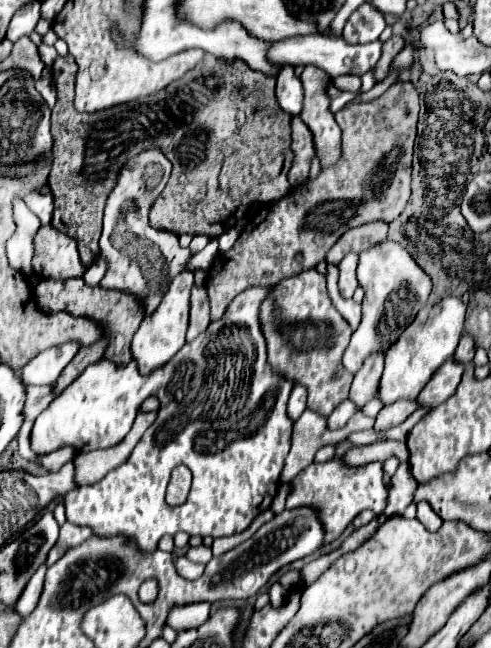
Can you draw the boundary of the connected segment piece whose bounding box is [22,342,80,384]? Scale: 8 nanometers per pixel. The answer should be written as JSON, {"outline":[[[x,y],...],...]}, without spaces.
{"outline":[[[66,342],[62,346],[48,348],[46,352],[30,360],[26,368],[22,368],[22,380],[26,384],[54,384],[78,350],[78,342]]]}

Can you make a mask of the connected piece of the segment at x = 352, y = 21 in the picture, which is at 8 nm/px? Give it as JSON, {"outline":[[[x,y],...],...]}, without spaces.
{"outline":[[[364,4],[348,18],[344,26],[344,40],[350,44],[374,42],[380,38],[384,28],[386,28],[384,16],[370,4]]]}

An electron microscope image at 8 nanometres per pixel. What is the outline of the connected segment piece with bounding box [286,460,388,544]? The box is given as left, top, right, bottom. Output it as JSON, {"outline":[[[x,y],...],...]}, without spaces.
{"outline":[[[330,460],[324,464],[310,464],[292,480],[292,494],[286,500],[286,508],[294,510],[300,506],[308,506],[318,514],[318,520],[324,528],[324,544],[336,540],[346,526],[360,514],[362,510],[372,510],[376,516],[384,512],[388,488],[382,482],[382,464],[370,462],[366,466],[348,466],[342,460]]]}

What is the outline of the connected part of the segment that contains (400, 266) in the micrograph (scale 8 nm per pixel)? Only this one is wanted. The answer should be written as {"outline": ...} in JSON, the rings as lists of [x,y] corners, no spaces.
{"outline":[[[382,242],[366,250],[366,254],[360,254],[358,282],[364,288],[366,296],[362,302],[362,322],[352,334],[352,340],[344,352],[344,368],[350,374],[356,374],[370,354],[386,352],[398,340],[404,328],[426,304],[432,290],[428,274],[396,242]]]}

